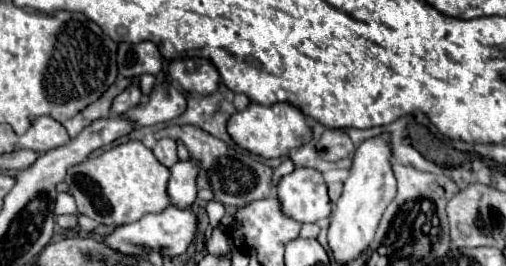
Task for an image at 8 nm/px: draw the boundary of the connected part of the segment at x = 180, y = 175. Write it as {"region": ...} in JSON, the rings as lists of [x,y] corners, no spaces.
{"region":[[[185,161],[185,163],[175,163],[171,167],[171,177],[167,183],[167,195],[171,203],[179,209],[189,209],[195,203],[197,197],[197,161]]]}

